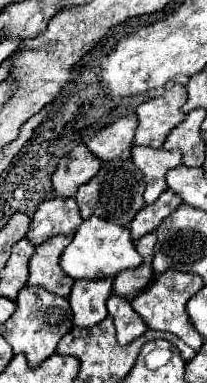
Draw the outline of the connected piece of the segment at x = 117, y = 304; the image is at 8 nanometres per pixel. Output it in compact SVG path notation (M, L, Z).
M112 295L108 299L108 313L114 317L114 325L116 325L116 337L120 345L132 343L134 339L138 339L148 327L142 321L142 317L130 307L130 301L118 295Z

